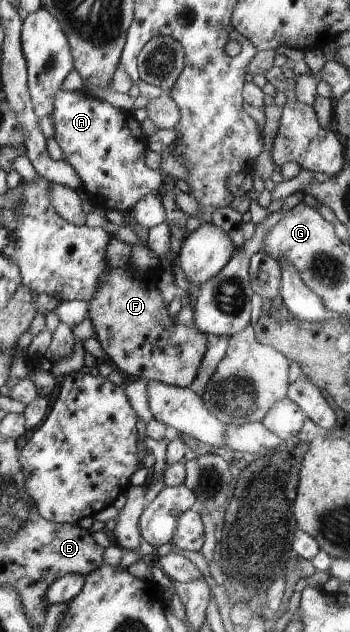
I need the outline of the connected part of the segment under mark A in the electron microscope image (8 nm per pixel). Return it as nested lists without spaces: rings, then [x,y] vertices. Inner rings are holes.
[[[83,89],[75,91],[59,90],[55,94],[52,113],[54,123],[54,138],[64,153],[64,160],[72,165],[81,180],[81,189],[86,192],[95,207],[115,209],[124,213],[131,212],[134,205],[147,194],[157,192],[161,183],[172,178],[163,170],[150,168],[145,161],[148,148],[148,137],[142,130],[141,123],[132,112],[126,112],[113,107],[105,100],[95,98]]]

